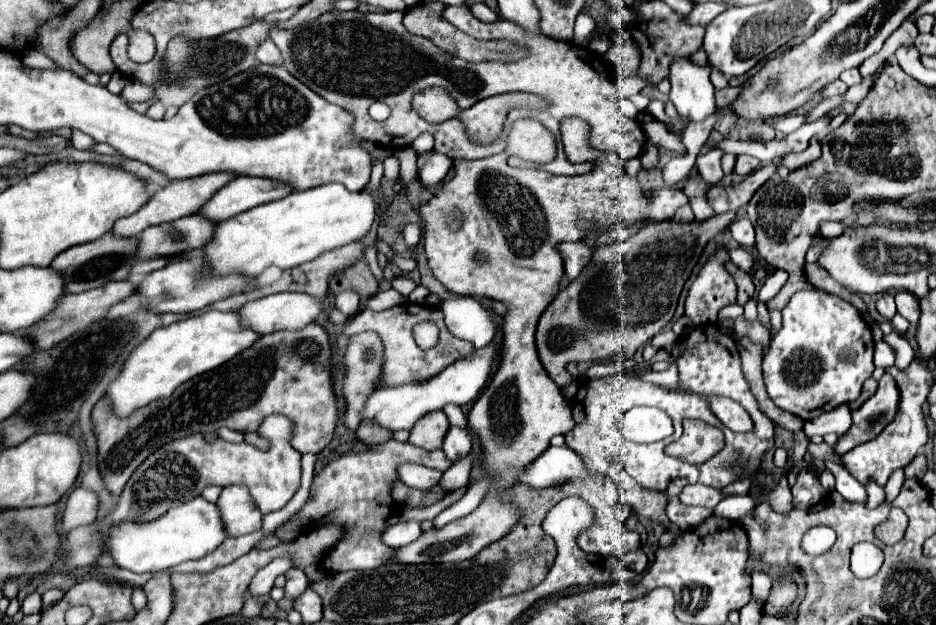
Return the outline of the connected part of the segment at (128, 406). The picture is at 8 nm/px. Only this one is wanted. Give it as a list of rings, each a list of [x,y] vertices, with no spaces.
[[[209,310],[205,314],[175,322],[171,326],[157,328],[145,342],[141,342],[131,352],[121,374],[111,382],[105,396],[111,400],[115,414],[129,416],[133,410],[147,406],[153,400],[171,396],[171,392],[179,384],[229,362],[245,348],[251,348],[259,338],[261,334],[241,324],[237,312],[217,310]]]

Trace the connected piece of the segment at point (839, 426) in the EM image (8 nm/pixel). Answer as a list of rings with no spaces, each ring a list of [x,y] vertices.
[[[847,404],[831,410],[831,412],[823,412],[819,418],[805,422],[803,432],[807,436],[825,436],[829,432],[843,436],[843,432],[847,432],[847,428],[851,428],[851,408]]]

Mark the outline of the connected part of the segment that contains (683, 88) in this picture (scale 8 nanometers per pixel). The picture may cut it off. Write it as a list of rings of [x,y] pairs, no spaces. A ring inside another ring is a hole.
[[[691,56],[675,58],[669,66],[669,100],[681,116],[691,118],[693,122],[703,120],[717,110],[715,88],[709,80],[709,74],[711,66],[695,64]]]

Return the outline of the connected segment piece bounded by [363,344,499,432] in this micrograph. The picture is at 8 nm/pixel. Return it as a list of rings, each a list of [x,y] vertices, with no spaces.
[[[487,344],[479,350],[475,350],[471,358],[457,360],[427,380],[409,382],[409,384],[395,386],[395,388],[379,388],[369,398],[369,402],[363,410],[363,418],[371,418],[379,426],[391,428],[393,432],[395,430],[411,430],[419,418],[423,418],[429,412],[443,410],[447,404],[457,404],[457,406],[471,404],[477,400],[477,394],[487,386],[491,372],[493,372],[493,364],[497,362],[497,354],[499,354],[497,348],[493,344]]]

